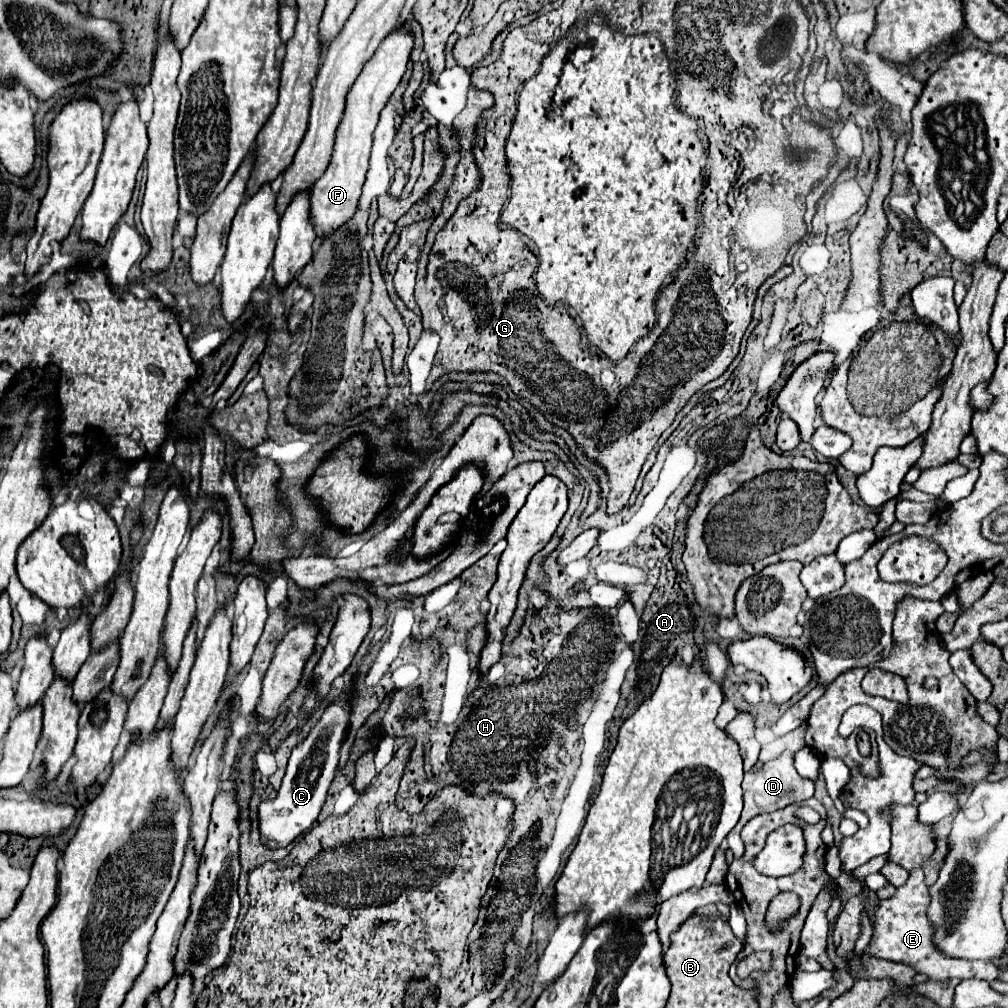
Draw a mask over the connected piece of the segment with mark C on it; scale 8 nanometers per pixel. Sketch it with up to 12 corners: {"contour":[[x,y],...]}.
{"contour":[[354,684],[294,746],[264,844],[288,846],[318,818],[336,776]]}

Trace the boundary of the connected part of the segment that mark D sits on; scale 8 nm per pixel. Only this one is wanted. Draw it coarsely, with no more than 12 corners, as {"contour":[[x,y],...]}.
{"contour":[[794,754],[746,772],[744,810],[726,836],[744,854],[740,830],[758,814],[814,796],[814,780],[794,768]]}

